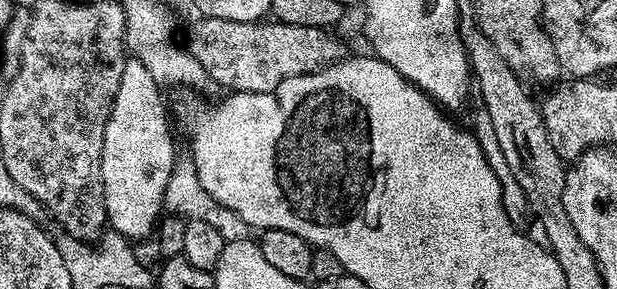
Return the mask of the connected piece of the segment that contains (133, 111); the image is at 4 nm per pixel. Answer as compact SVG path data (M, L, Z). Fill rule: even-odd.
M135 58L125 59L122 66L122 82L118 82L118 94L106 130L102 138L102 190L104 209L111 231L117 232L129 242L140 242L153 235L164 208L166 182L172 177L172 166L178 159L176 144L172 141L172 128L168 125L168 108L164 105L162 86Z

